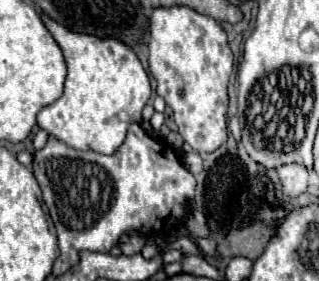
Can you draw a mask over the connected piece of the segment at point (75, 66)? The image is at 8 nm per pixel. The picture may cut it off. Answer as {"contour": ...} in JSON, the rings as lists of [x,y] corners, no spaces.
{"contour":[[[49,18],[43,22],[63,50],[67,78],[63,96],[39,112],[37,126],[75,150],[115,154],[125,142],[129,126],[141,122],[141,110],[151,96],[151,84],[137,54],[115,38],[101,40],[89,34],[73,34],[65,26],[49,22]]]}

